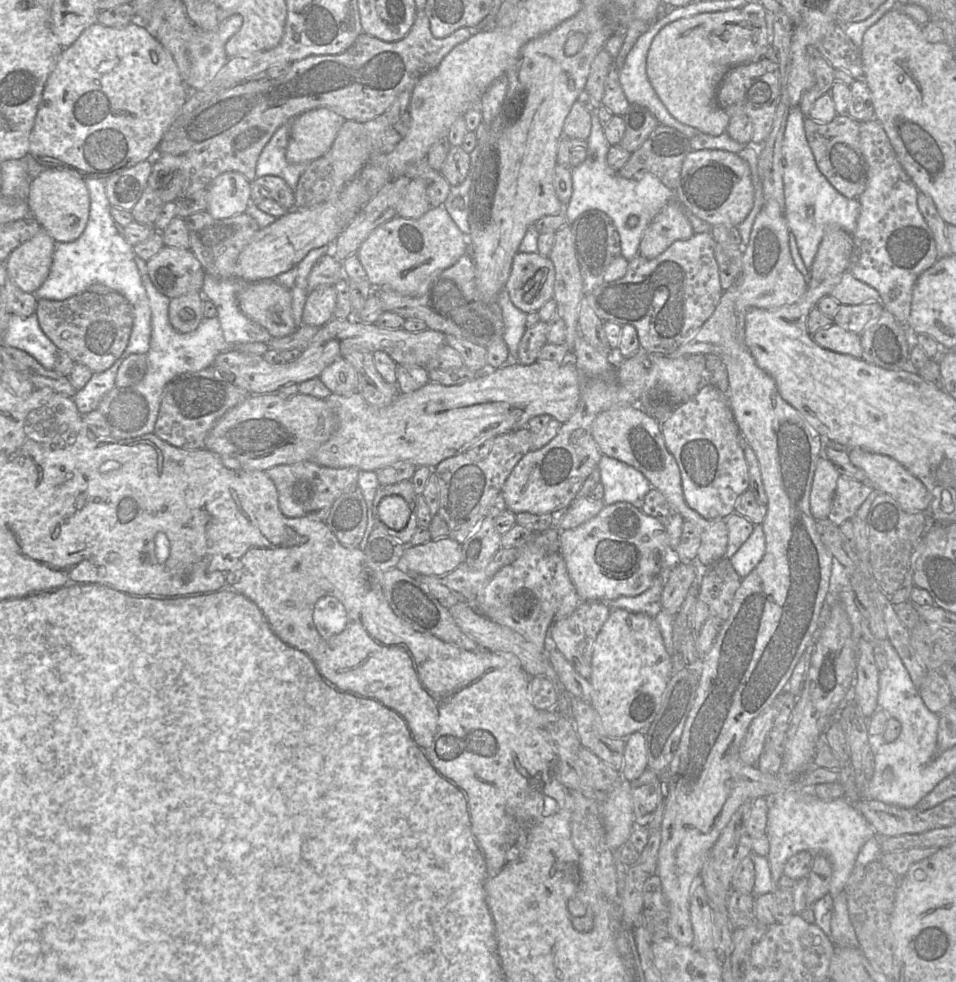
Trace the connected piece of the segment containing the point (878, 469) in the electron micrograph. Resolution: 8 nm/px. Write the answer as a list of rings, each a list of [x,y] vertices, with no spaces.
[[[863,449],[848,454],[851,463],[865,472],[874,491],[890,494],[907,512],[928,510],[931,496],[926,486],[898,461]]]

